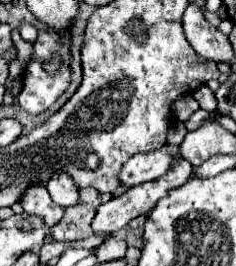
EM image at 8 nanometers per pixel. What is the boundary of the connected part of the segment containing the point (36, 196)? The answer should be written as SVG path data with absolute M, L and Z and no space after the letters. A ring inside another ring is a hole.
M33 186L31 190L27 190L27 194L23 194L21 206L27 214L41 216L47 230L51 230L55 224L59 224L59 220L65 214L65 210L61 206L55 206L55 202L51 202L51 196L47 194L45 186Z

